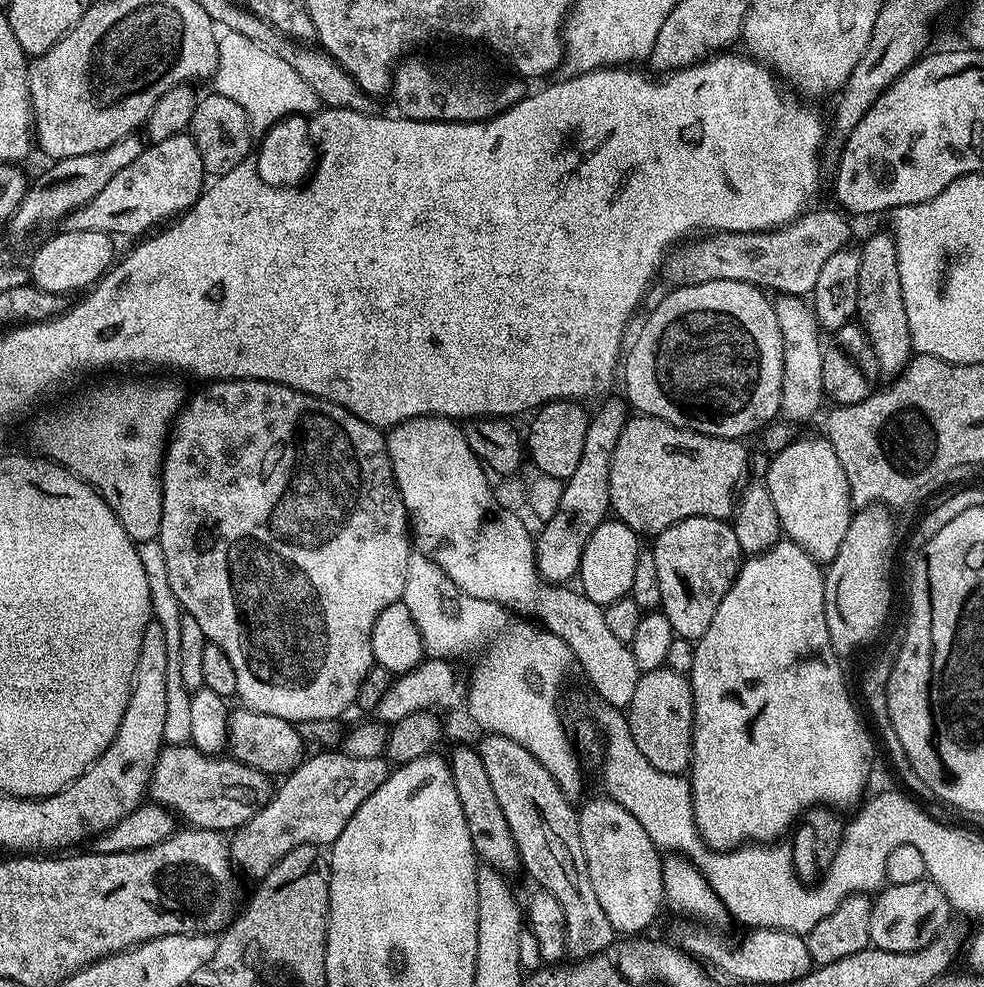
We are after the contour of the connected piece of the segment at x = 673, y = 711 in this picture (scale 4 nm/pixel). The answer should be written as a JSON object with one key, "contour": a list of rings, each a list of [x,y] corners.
{"contour":[[[670,667],[655,668],[641,675],[626,715],[634,746],[642,750],[654,770],[675,776],[687,773],[692,763],[692,682],[683,672]]]}

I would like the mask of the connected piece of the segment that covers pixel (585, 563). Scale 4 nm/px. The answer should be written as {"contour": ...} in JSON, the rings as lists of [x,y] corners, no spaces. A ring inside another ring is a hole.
{"contour":[[[615,518],[606,519],[590,535],[585,549],[582,550],[578,573],[579,591],[586,598],[590,598],[590,602],[601,606],[613,604],[629,595],[634,582],[634,562],[638,562],[641,547],[641,537],[634,530],[630,530],[630,526]]]}

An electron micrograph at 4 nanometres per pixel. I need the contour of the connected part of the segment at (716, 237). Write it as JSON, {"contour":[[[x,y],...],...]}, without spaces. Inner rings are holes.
{"contour":[[[812,211],[770,232],[717,232],[681,243],[664,261],[662,280],[664,276],[668,286],[729,280],[755,284],[761,290],[773,288],[776,294],[807,297],[818,282],[818,270],[822,270],[826,258],[844,248],[852,236],[851,226],[839,211]]]}

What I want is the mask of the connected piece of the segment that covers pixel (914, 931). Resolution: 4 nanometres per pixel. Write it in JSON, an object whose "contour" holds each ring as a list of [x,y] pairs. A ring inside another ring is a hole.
{"contour":[[[925,878],[918,882],[910,882],[906,886],[888,884],[872,900],[871,947],[891,952],[913,952],[925,948],[935,936],[945,931],[947,924],[944,923],[950,915],[948,898],[943,887],[939,883],[931,884],[930,880]]]}

